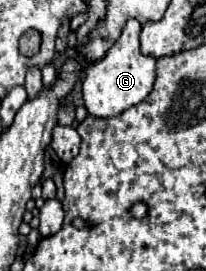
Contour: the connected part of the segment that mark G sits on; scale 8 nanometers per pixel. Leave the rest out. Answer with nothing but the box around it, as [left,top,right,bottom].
[83,20,155,118]

